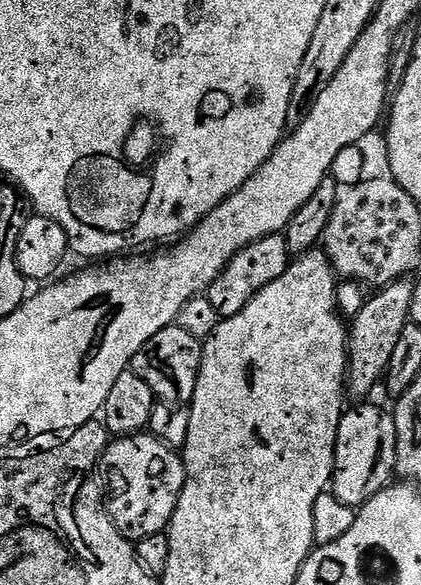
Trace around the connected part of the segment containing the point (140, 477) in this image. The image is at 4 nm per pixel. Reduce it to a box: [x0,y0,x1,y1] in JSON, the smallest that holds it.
[101,434,185,542]

